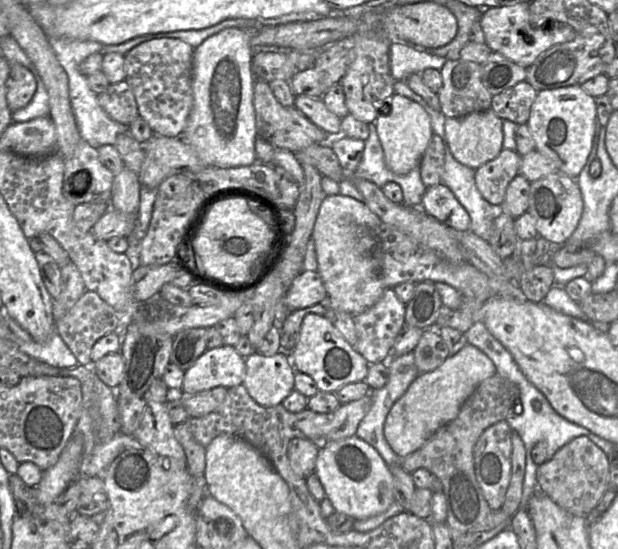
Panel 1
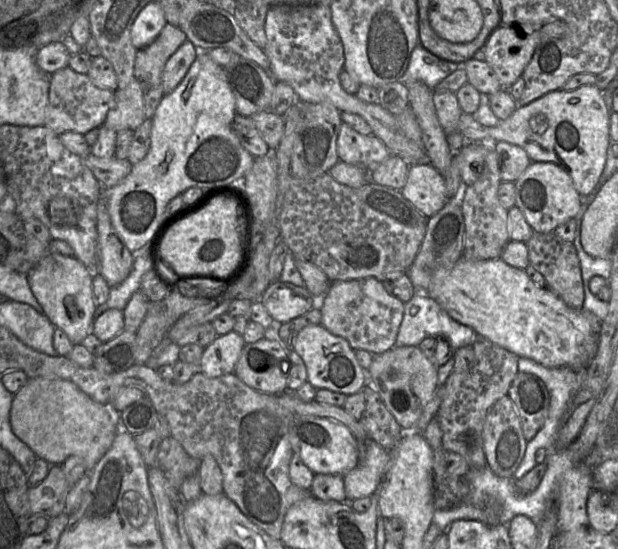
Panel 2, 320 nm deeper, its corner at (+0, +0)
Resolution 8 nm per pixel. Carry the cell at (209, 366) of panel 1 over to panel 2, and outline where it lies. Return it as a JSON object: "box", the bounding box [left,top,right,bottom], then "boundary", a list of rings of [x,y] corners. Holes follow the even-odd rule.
{"box":[199,330,245,378],"boundary":[[[234,330],[217,336],[211,344],[205,347],[199,370],[211,378],[234,373],[245,345],[243,336]]]}

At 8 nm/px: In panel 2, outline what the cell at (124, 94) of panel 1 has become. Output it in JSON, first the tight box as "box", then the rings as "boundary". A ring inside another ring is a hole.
{"box":[45,67,115,135],"boundary":[[[65,67],[51,74],[45,124],[57,135],[71,131],[82,135],[99,128],[114,104],[115,92],[97,88],[87,74]]]}

